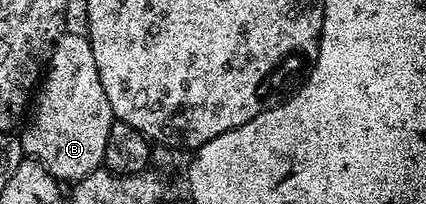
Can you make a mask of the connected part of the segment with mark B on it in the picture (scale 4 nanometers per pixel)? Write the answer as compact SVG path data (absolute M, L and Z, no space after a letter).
M83 33L61 34L52 49L52 57L48 60L42 85L34 98L34 105L27 115L28 127L25 128L24 134L19 135L25 155L29 159L41 162L61 183L75 184L90 172L101 169L106 152L106 136L110 136L113 121L110 100L106 100L106 92L102 92L102 80L98 80L98 64L94 64L94 52L87 37Z

